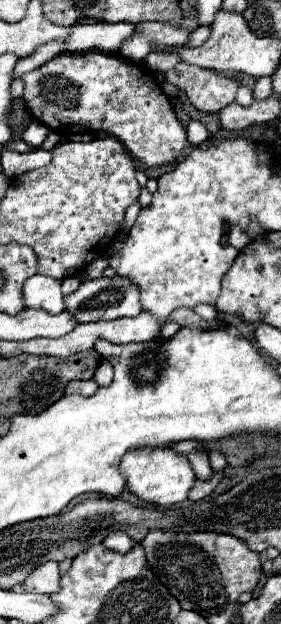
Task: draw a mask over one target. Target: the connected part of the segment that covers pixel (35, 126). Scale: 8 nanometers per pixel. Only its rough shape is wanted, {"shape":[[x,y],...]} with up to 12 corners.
{"shape":[[31,122],[21,140],[29,146],[41,146],[49,128]]}

